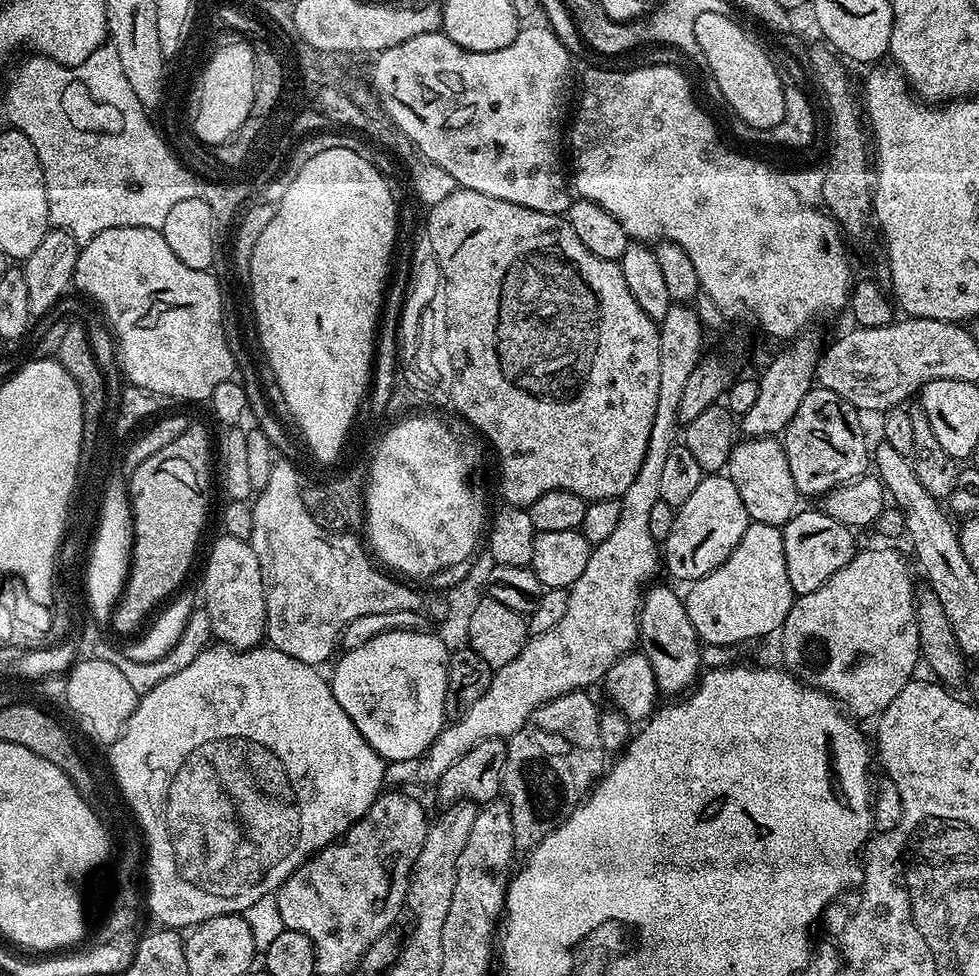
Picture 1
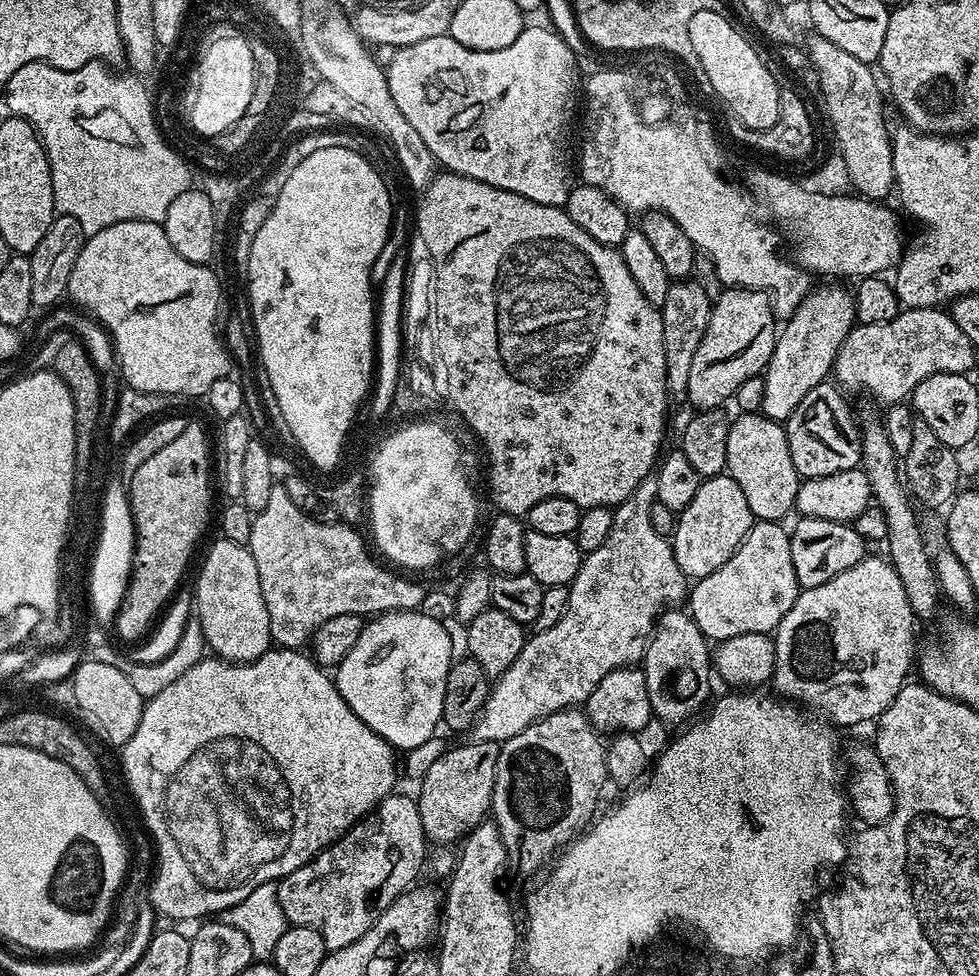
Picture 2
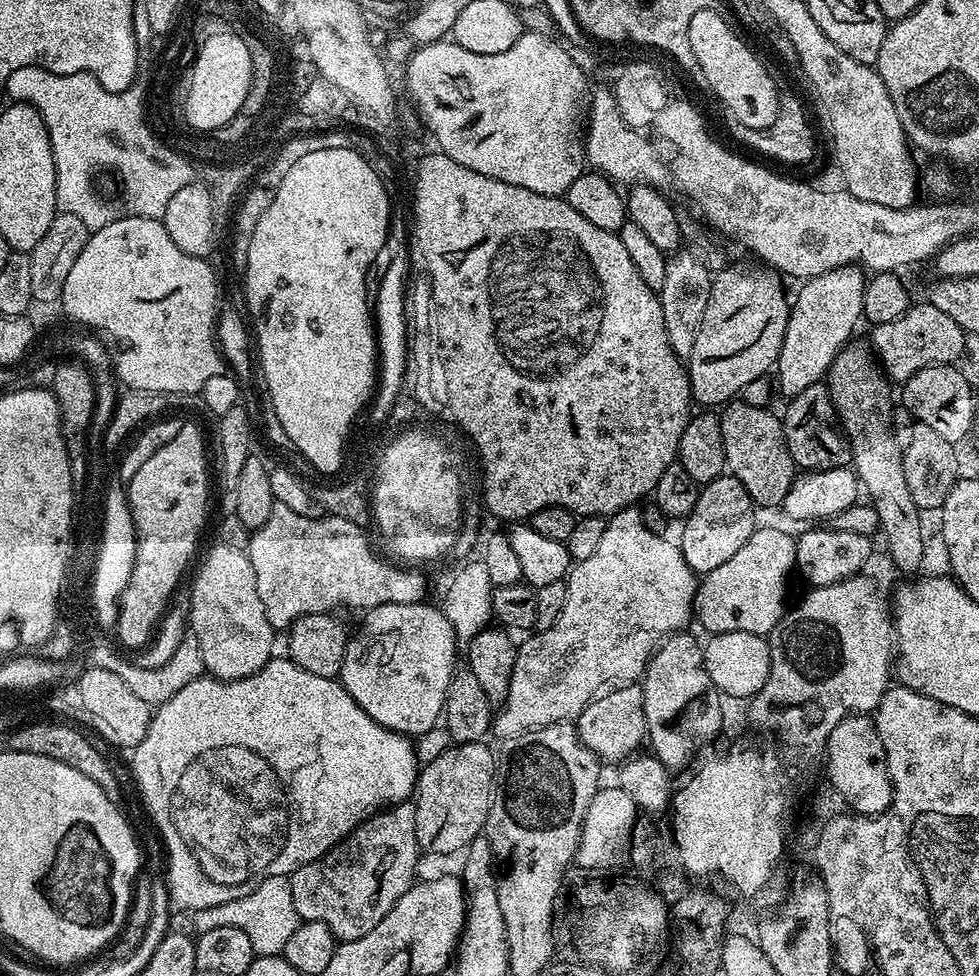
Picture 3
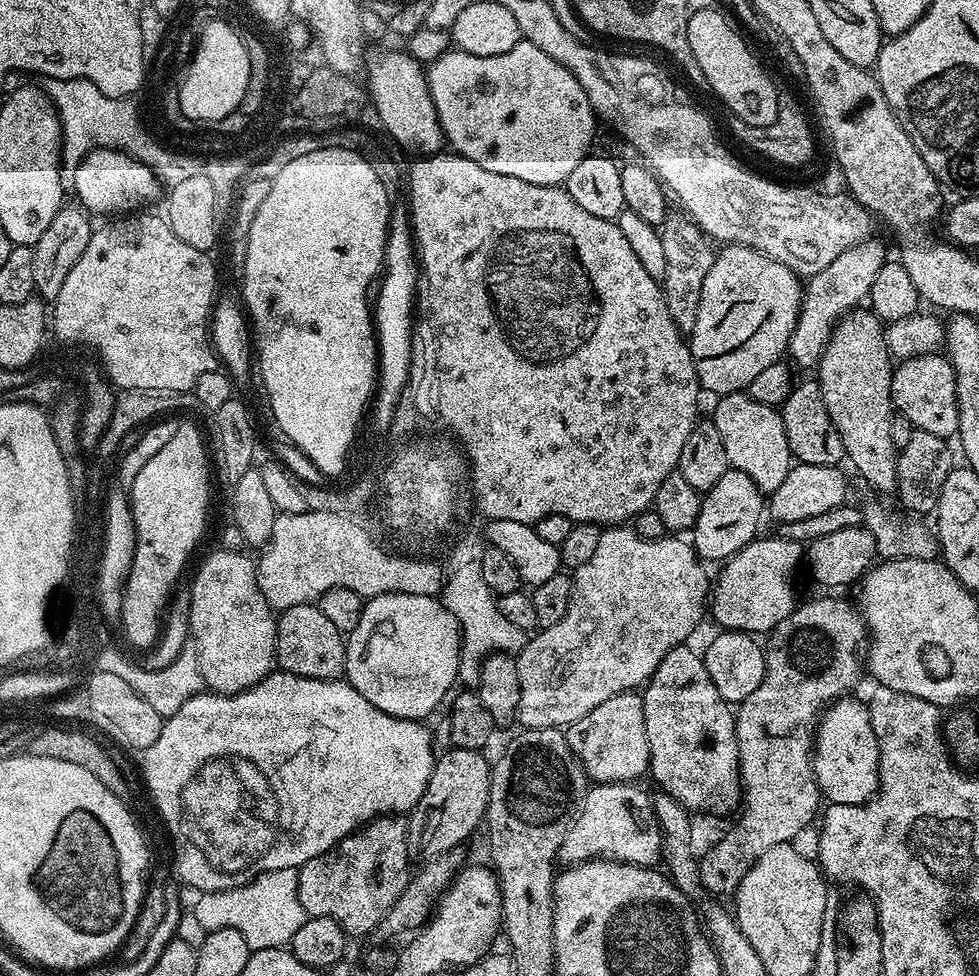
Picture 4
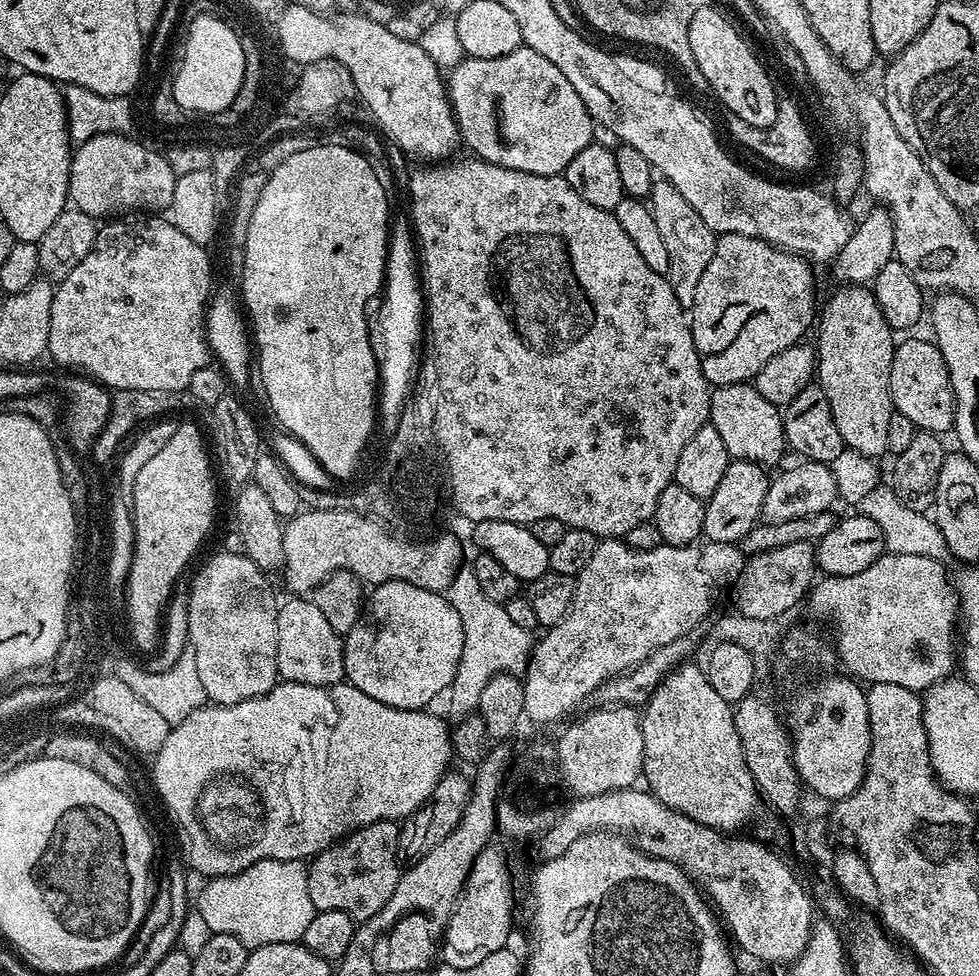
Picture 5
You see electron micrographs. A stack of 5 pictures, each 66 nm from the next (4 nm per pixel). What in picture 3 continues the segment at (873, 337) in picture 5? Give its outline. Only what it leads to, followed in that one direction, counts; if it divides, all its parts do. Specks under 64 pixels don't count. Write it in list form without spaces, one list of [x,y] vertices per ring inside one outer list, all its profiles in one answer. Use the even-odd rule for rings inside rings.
[[[849,343],[834,358],[826,377],[828,393],[852,447],[851,467],[860,479],[867,503],[877,511],[879,531],[884,534],[897,570],[919,573],[920,563],[924,560],[924,528],[920,525],[922,509],[914,502],[906,486],[906,470],[902,470],[904,454],[898,442],[894,442],[893,385],[884,375],[875,355],[865,345],[864,349],[856,343]]]

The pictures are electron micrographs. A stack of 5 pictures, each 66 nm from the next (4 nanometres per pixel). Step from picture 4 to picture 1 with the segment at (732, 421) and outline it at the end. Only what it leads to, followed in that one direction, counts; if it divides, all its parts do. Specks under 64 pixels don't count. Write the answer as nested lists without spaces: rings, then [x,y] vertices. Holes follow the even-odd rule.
[[[754,436],[741,439],[732,448],[726,475],[734,482],[746,506],[746,514],[753,524],[769,524],[775,528],[788,523],[798,511],[796,503],[802,500],[790,474],[790,462],[786,462],[786,450],[775,436]]]

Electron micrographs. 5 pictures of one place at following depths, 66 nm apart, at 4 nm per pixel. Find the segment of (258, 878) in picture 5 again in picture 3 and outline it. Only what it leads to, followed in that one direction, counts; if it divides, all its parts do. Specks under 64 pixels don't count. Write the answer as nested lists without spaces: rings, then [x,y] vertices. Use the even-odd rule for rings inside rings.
[[[271,876],[258,885],[253,892],[234,902],[222,902],[220,906],[210,906],[191,917],[197,933],[218,930],[218,926],[234,926],[250,938],[250,946],[256,956],[278,956],[283,953],[290,934],[302,922],[298,910],[294,910],[294,898],[290,898],[288,880],[282,876]]]

